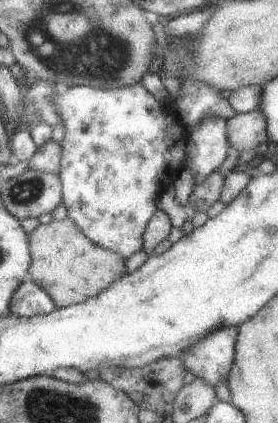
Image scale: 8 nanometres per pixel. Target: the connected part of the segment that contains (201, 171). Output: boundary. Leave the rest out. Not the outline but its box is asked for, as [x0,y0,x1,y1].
[185,118,228,184]

